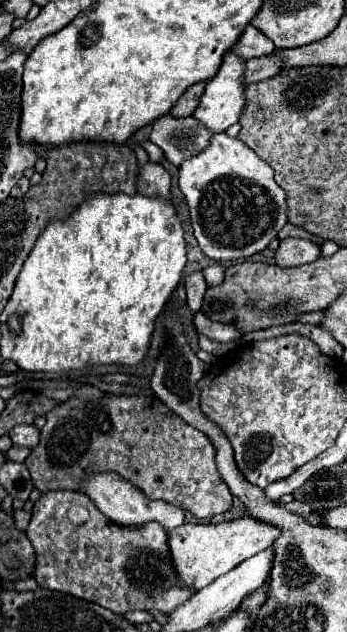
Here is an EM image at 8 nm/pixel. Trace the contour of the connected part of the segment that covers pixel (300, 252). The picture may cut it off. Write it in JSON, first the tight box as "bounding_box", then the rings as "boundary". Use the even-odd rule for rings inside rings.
{"bounding_box":[276,239,320,267],"boundary":[[[282,239],[280,247],[276,249],[276,265],[278,267],[298,267],[320,257],[320,247],[308,239]]]}

